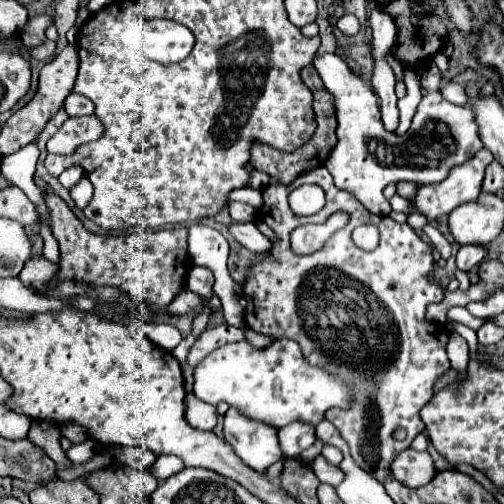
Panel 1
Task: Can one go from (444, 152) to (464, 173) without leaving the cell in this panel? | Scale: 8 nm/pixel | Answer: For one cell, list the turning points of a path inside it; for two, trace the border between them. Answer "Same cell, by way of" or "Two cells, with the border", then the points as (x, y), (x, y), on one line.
Two cells, with the border (416, 185), (441, 183), (448, 176), (449, 170), (454, 165), (465, 163), (465, 160), (474, 156), (475, 152), (484, 147)

